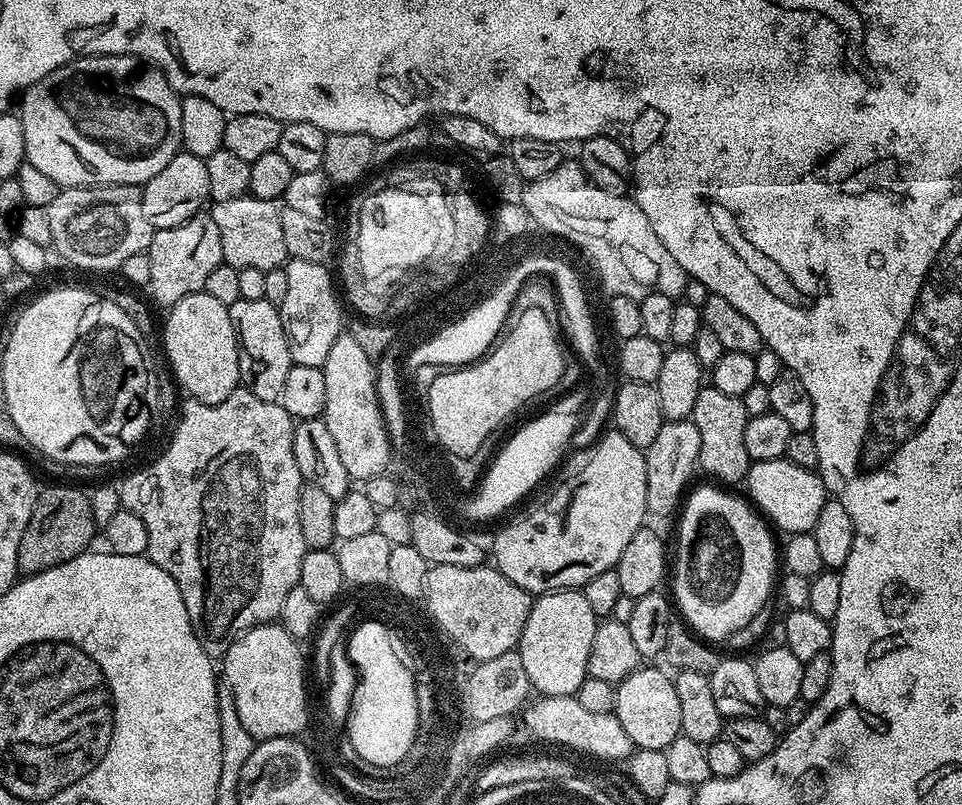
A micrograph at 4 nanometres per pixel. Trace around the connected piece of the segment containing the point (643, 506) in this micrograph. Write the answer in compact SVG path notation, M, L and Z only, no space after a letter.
M605 431L589 448L573 451L559 465L555 476L548 497L534 505L521 520L510 521L497 534L492 548L490 544L491 559L492 556L496 559L493 560L495 568L506 574L514 586L522 586L522 590L533 594L580 590L598 574L615 569L622 550L626 550L636 531L645 527L644 516L649 515L644 452L626 442L620 432Z

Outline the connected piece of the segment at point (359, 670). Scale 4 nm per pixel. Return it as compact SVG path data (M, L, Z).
M370 627L360 631L356 640L347 646L348 657L358 679L352 692L346 733L352 743L351 751L360 755L364 764L371 767L392 767L395 760L404 756L404 748L412 744L412 724L416 724L416 714L419 712L418 702L412 696L415 681L407 678L403 666L398 666L394 650L396 643L387 634L382 634L381 629Z

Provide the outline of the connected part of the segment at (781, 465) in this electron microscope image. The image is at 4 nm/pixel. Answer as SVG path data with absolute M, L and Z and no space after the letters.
M785 459L770 462L755 461L748 469L747 484L748 492L752 495L751 503L773 525L776 523L784 534L811 532L814 522L818 522L818 514L822 510L822 506L830 498L819 471L794 466L794 462Z

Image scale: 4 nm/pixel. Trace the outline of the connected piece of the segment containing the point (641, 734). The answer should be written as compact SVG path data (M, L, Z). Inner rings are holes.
M641 666L615 685L614 715L618 722L622 722L622 730L630 734L636 748L664 750L670 746L670 742L674 742L676 736L680 735L682 718L678 707L678 693L674 691L673 677L663 667L661 668Z

